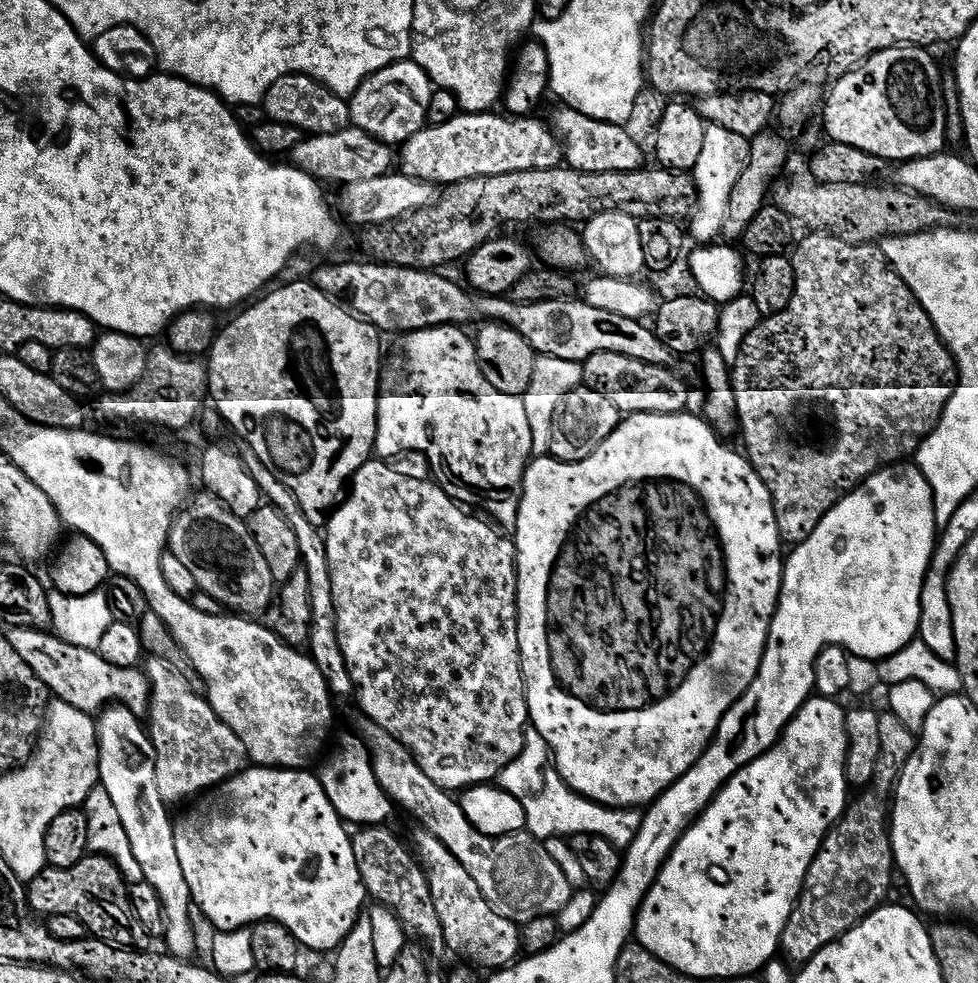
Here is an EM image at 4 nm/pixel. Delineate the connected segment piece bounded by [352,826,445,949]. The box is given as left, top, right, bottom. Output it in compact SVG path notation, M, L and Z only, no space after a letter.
M364 826L357 832L360 833L352 836L354 858L369 897L373 901L376 899L375 903L379 907L391 910L409 937L417 936L430 947L443 949L442 922L438 922L438 910L434 910L428 877L424 875L424 869L410 851L409 845L404 845L388 826Z

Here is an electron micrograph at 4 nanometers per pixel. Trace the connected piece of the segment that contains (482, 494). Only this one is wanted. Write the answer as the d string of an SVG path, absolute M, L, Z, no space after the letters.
M441 326L438 328L423 328L417 332L407 333L405 340L408 341L404 344L404 356L408 359L408 377L405 378L404 385L401 388L396 388L393 392L385 391L381 395L378 414L376 415L376 435L378 439L375 451L384 458L392 458L388 456L396 456L399 452L421 452L428 459L429 466L432 467L433 474L431 473L431 475L434 477L435 483L444 489L451 500L464 506L471 506L473 509L481 508L481 510L476 510L481 513L489 512L489 514L484 514L491 517L501 529L512 530L516 527L516 519L520 509L520 491L524 485L524 471L527 470L530 461L533 459L530 422L526 419L526 406L521 397L502 394L502 390L494 390L494 386L490 386L490 382L486 382L486 378L478 366L473 337L467 336L464 332L467 331L460 326Z

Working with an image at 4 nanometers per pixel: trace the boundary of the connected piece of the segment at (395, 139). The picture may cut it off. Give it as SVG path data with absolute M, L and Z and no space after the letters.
M410 58L399 60L397 64L386 66L373 76L368 76L362 86L358 86L356 93L348 100L351 127L365 131L386 145L402 145L426 127L433 91L433 82L422 66Z

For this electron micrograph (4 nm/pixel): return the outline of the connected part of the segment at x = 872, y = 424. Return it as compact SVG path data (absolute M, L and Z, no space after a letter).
M808 234L808 237L795 245L790 259L796 275L794 298L790 306L776 316L761 319L753 332L748 335L736 363L731 365L732 389L736 399L736 419L739 431L744 431L743 451L746 453L752 468L768 488L772 505L776 508L780 539L785 545L795 546L810 538L822 522L822 518L837 502L857 488L868 476L882 468L907 461L915 457L920 449L921 440L926 439L936 428L944 407L950 402L958 383L956 360L944 344L944 339L936 332L926 310L918 302L916 295L906 286L906 282L889 265L884 252L876 244L847 244L833 236Z

